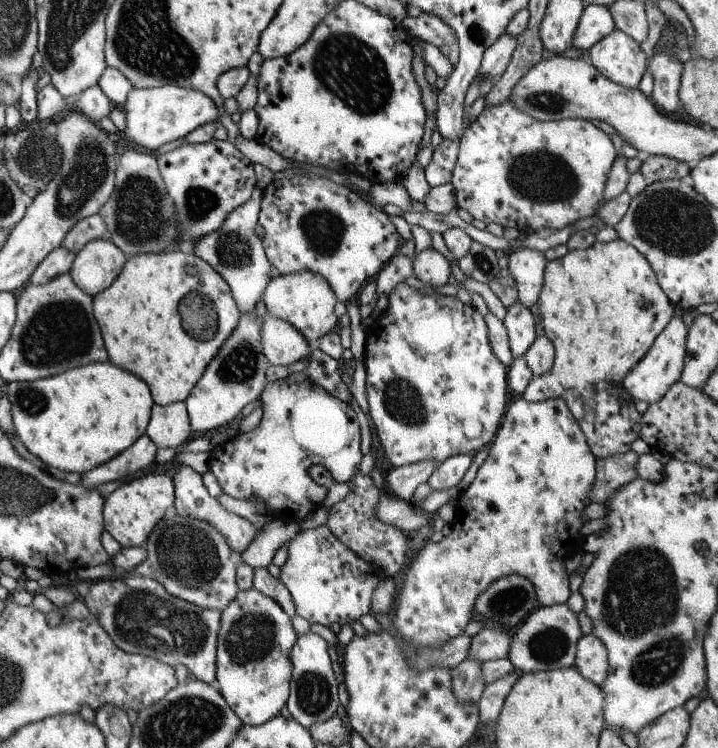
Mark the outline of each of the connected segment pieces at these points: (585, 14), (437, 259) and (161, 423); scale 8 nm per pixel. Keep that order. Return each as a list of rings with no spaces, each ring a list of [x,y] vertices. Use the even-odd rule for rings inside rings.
[[[584,5],[570,44],[582,54],[614,29],[612,16],[606,5]]]
[[[427,247],[412,258],[414,277],[425,283],[426,286],[437,288],[449,280],[448,261],[432,247]]]
[[[184,401],[168,405],[153,404],[145,434],[156,448],[175,448],[183,444],[191,434]]]

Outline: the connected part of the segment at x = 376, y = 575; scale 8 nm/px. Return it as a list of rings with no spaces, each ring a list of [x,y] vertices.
[[[327,525],[299,530],[287,545],[287,557],[278,579],[291,595],[295,612],[308,624],[348,624],[370,612],[369,598],[383,579],[379,567],[365,562],[343,546]]]

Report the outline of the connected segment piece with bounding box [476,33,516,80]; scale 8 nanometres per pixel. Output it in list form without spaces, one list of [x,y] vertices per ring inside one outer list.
[[[507,33],[500,34],[499,38],[484,50],[476,76],[498,79],[507,68],[515,47],[516,37]]]

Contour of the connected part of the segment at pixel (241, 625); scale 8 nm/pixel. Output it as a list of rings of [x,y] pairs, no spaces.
[[[253,587],[237,591],[235,598],[221,611],[216,640],[214,684],[243,725],[259,726],[277,715],[286,704],[292,671],[290,650],[298,637],[289,620],[289,616],[274,600]]]

